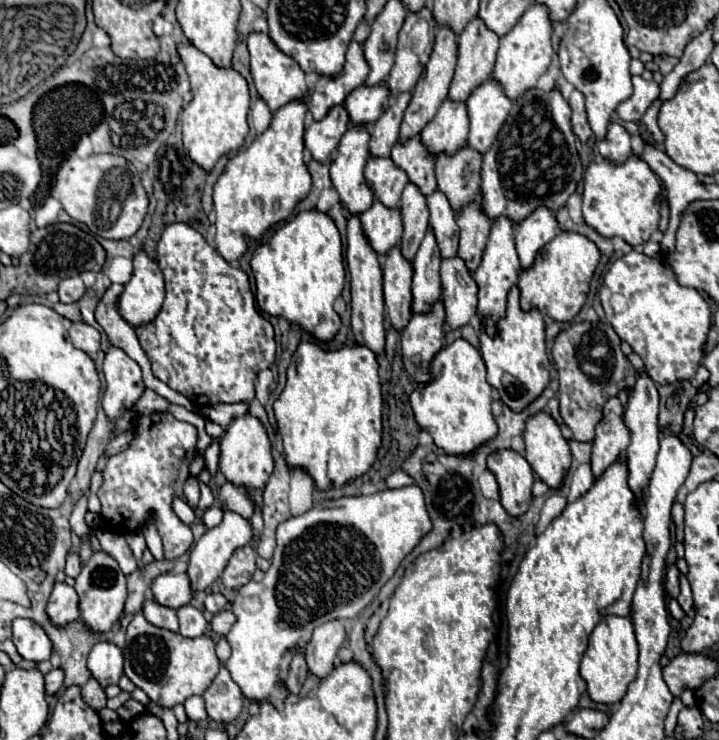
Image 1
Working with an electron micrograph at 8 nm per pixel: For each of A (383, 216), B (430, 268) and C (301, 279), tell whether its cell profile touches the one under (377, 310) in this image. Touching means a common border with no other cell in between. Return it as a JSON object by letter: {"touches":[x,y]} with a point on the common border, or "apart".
{"A":{"touches":[367,239]},"B":"apart","C":{"touches":[345,264]}}

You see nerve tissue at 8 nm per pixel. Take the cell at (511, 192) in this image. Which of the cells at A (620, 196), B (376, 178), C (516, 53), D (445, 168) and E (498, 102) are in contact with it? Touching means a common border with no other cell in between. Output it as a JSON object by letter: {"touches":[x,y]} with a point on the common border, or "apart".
{"A":{"touches":[581,180]},"B":"apart","C":{"touches":[525,93]},"D":{"touches":[479,176]},"E":{"touches":[499,129]}}

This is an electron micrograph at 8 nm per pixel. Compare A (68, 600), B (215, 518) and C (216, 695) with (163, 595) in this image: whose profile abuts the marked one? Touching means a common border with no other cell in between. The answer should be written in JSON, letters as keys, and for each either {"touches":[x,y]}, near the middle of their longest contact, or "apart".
{"A":"apart","B":"apart","C":"apart"}

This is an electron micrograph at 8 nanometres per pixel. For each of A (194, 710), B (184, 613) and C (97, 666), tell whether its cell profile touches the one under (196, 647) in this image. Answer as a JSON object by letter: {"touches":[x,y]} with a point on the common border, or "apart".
{"A":{"touches":[190,696]},"B":{"touches":[190,637]},"C":{"touches":[123,660]}}

